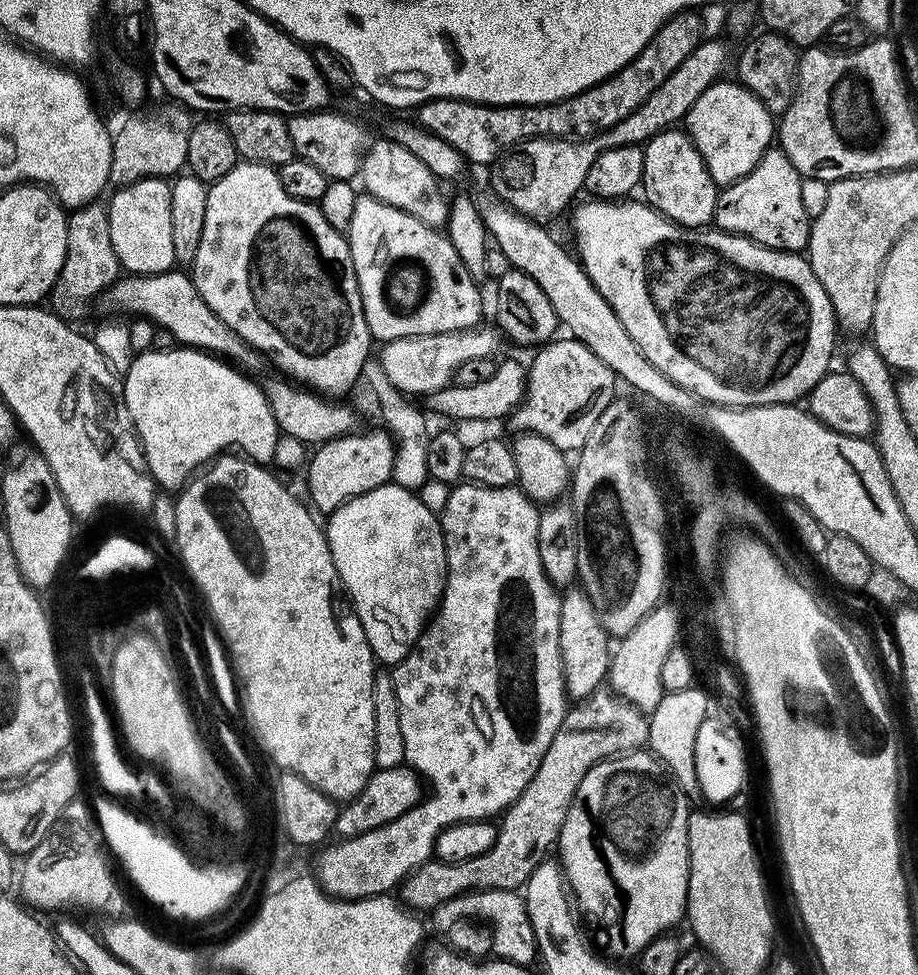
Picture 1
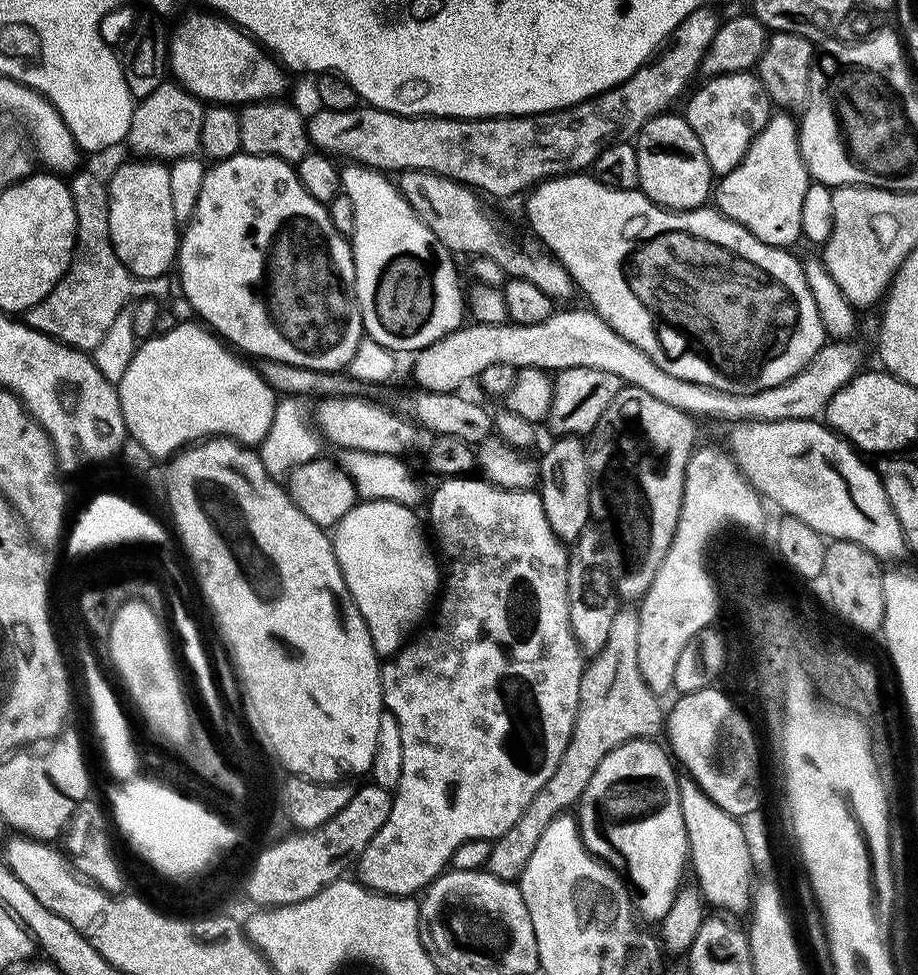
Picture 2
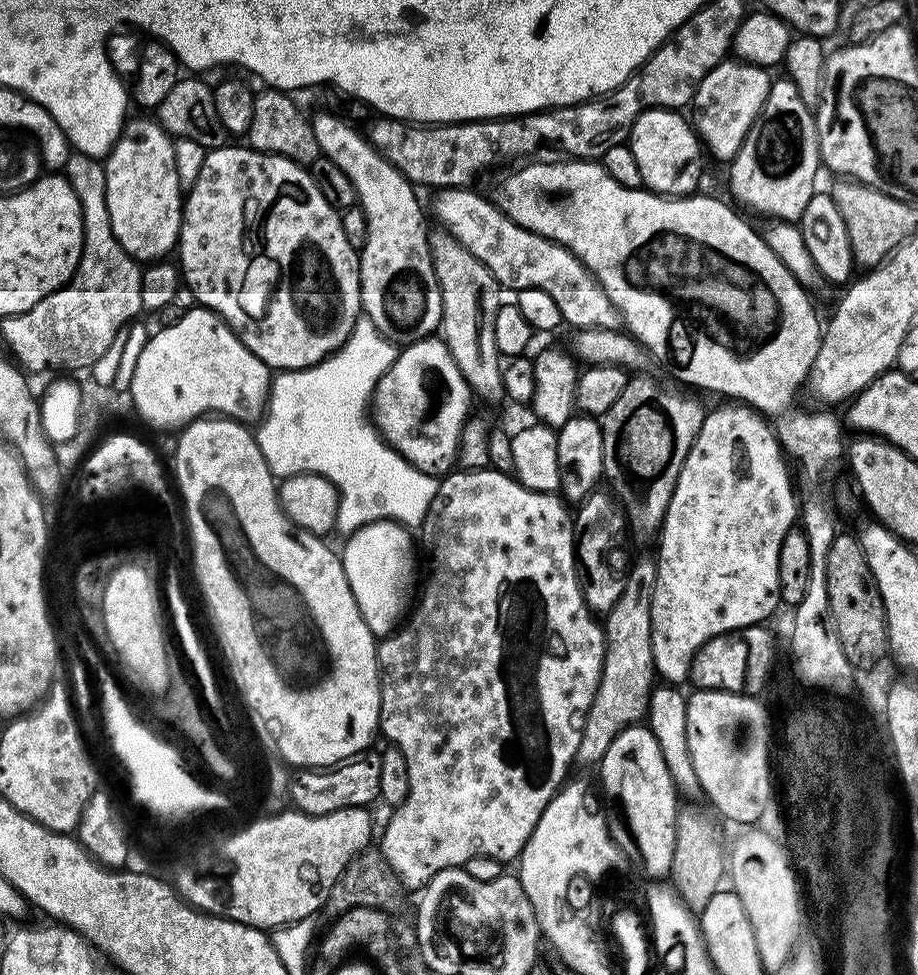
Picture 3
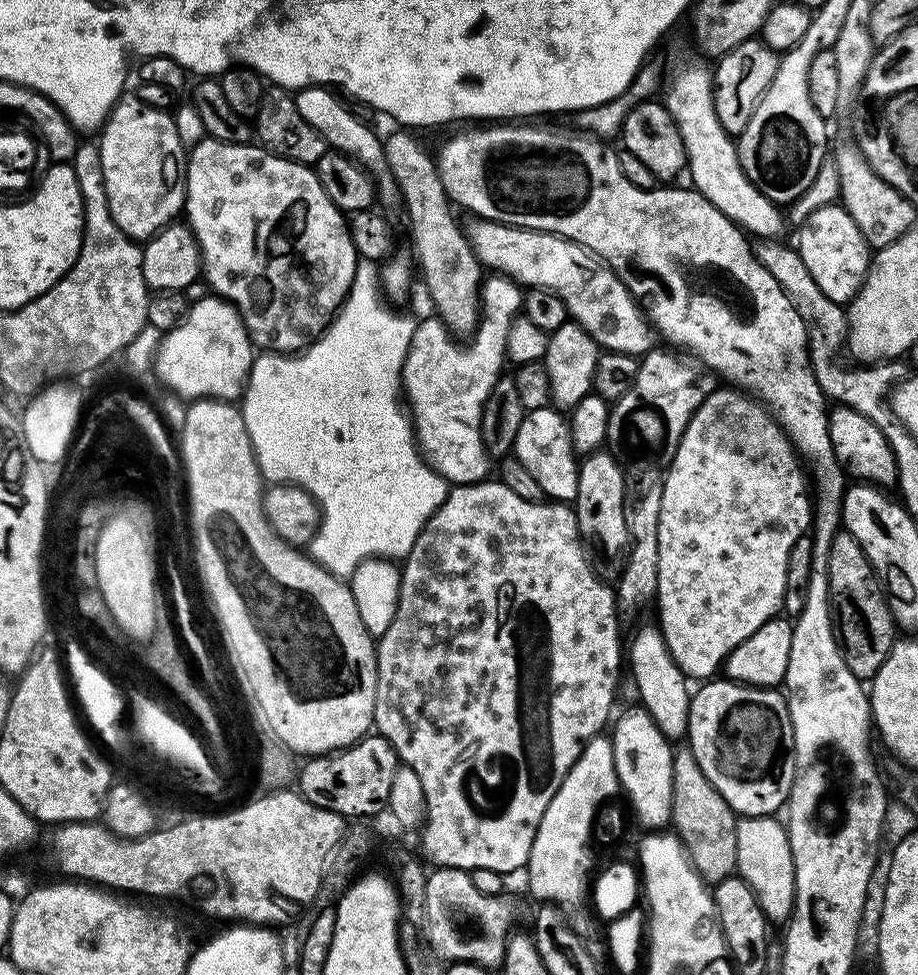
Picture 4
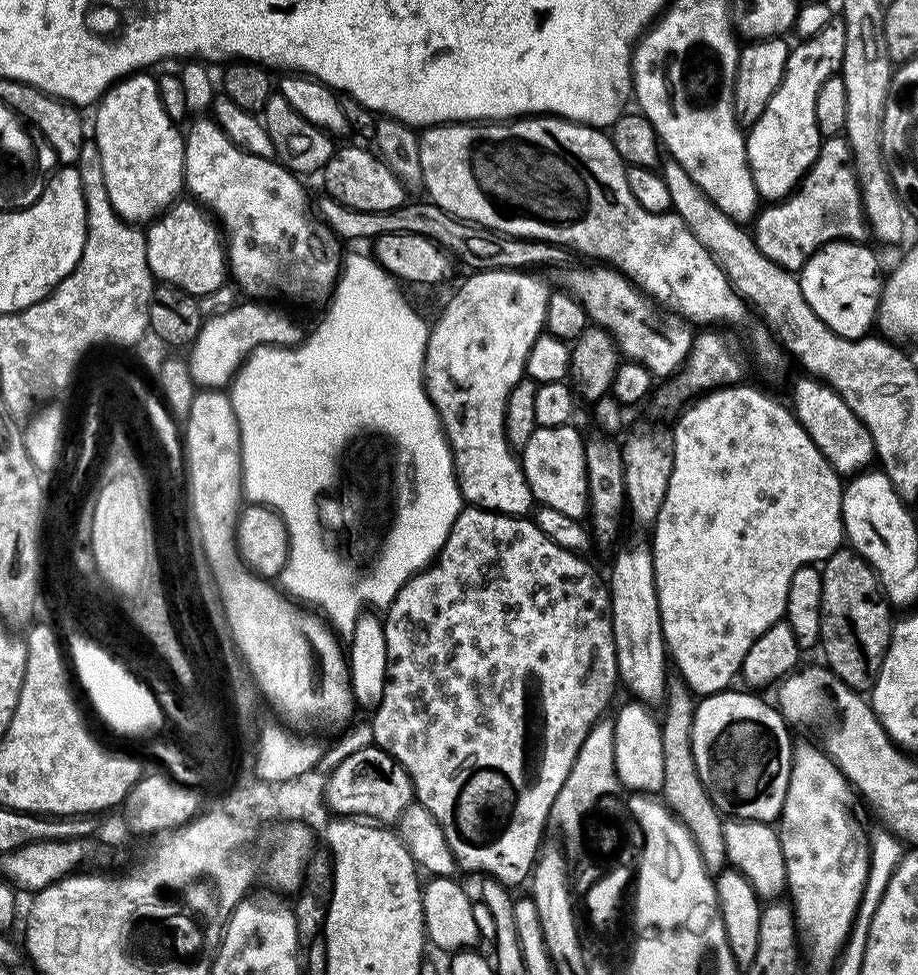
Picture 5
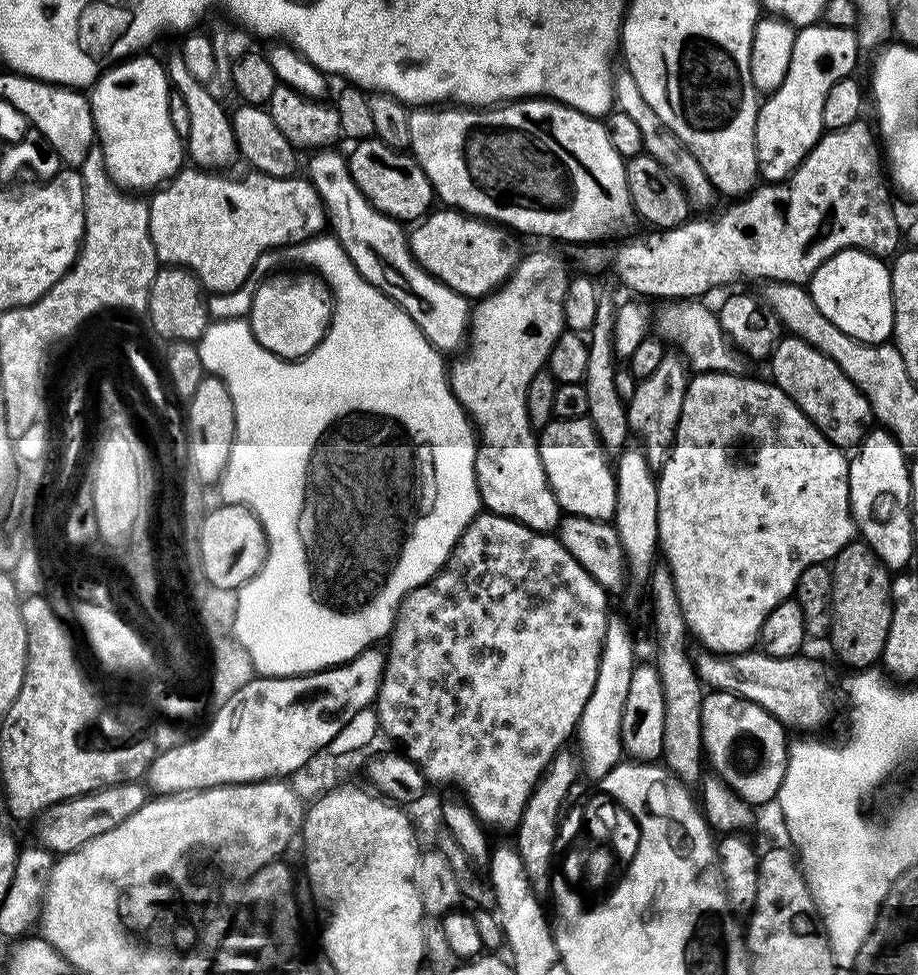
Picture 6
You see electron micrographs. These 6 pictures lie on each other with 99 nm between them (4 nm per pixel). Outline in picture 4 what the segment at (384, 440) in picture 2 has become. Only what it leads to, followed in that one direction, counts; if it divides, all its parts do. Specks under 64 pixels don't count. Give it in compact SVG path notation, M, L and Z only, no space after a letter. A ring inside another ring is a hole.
M492 274L480 285L480 324L467 342L461 342L439 318L424 320L412 329L410 346L404 359L402 392L410 409L416 443L428 464L449 485L478 484L489 475L490 457L482 438L482 410L504 368L504 347L513 335L512 326L521 315L524 295L521 285L506 276Z

